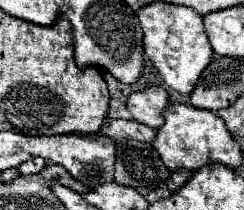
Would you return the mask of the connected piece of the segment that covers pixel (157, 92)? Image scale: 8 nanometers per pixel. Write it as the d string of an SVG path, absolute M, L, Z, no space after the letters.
M149 85L145 89L133 91L127 97L127 109L131 111L133 119L143 125L149 125L153 129L161 127L161 123L163 123L161 111L167 105L169 105L169 95L161 85Z

